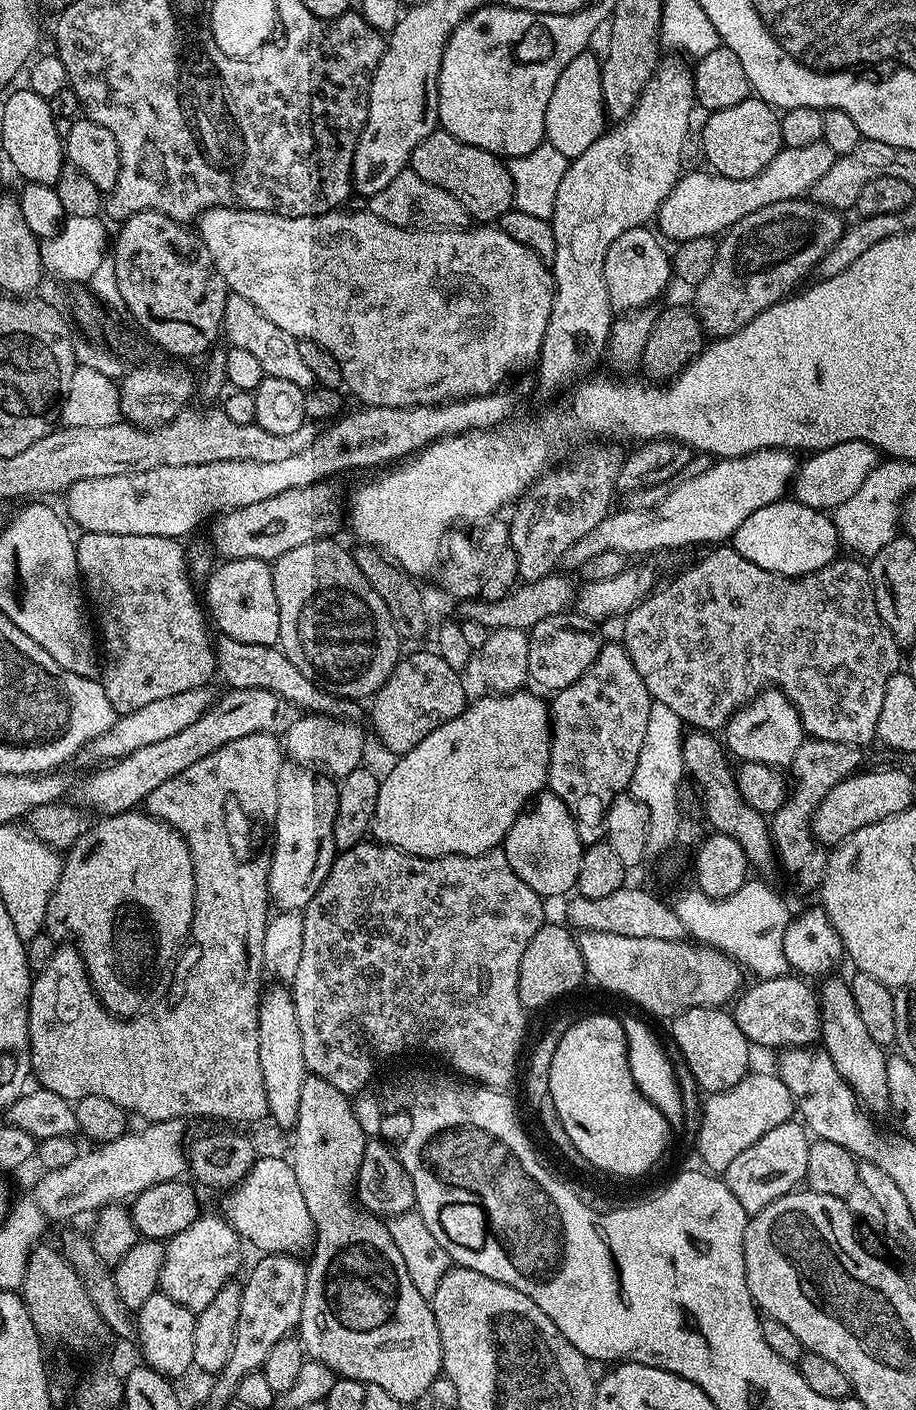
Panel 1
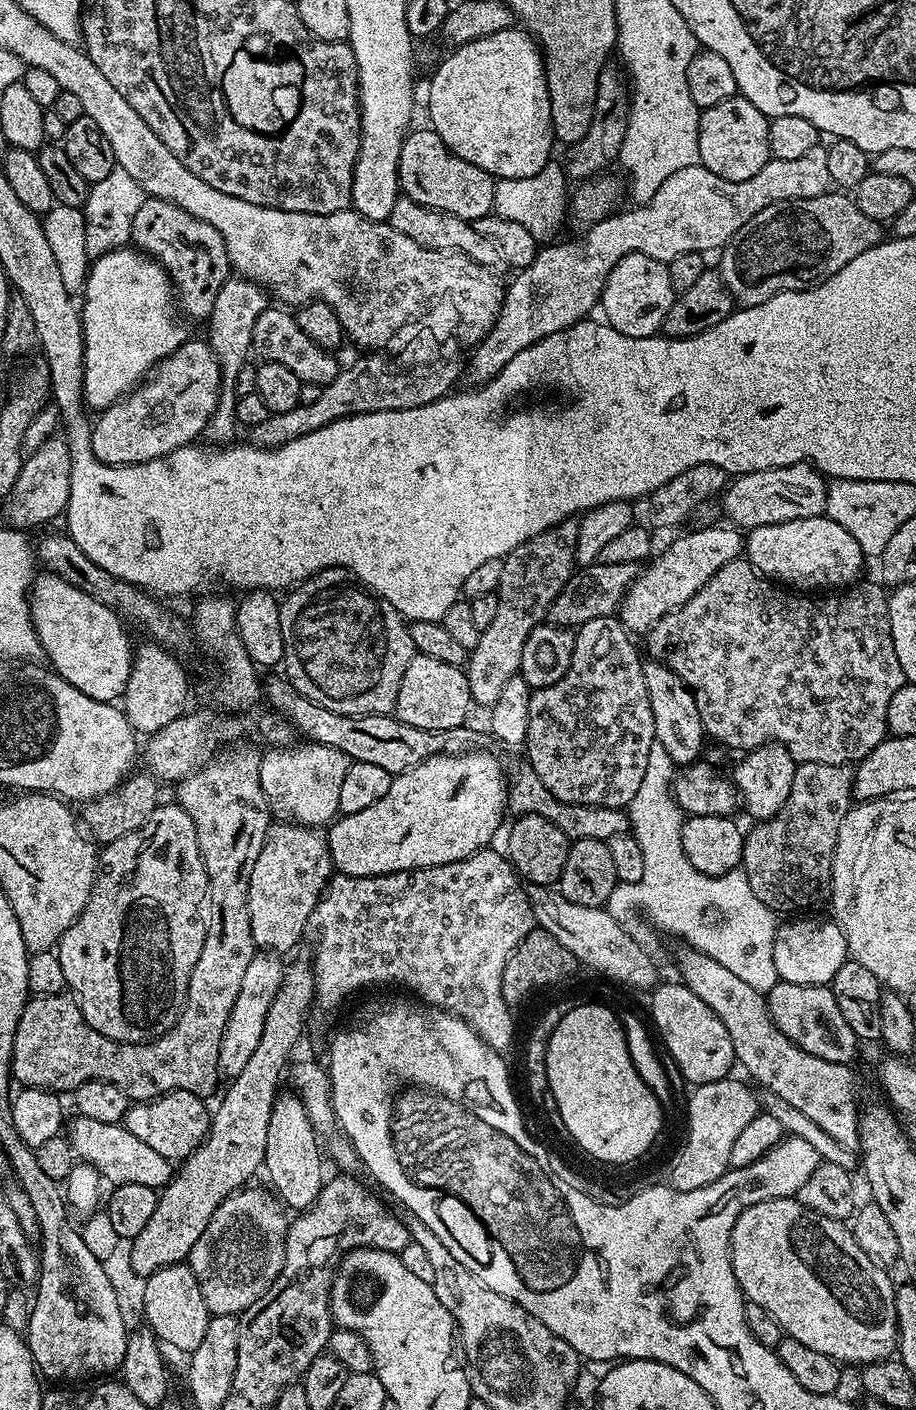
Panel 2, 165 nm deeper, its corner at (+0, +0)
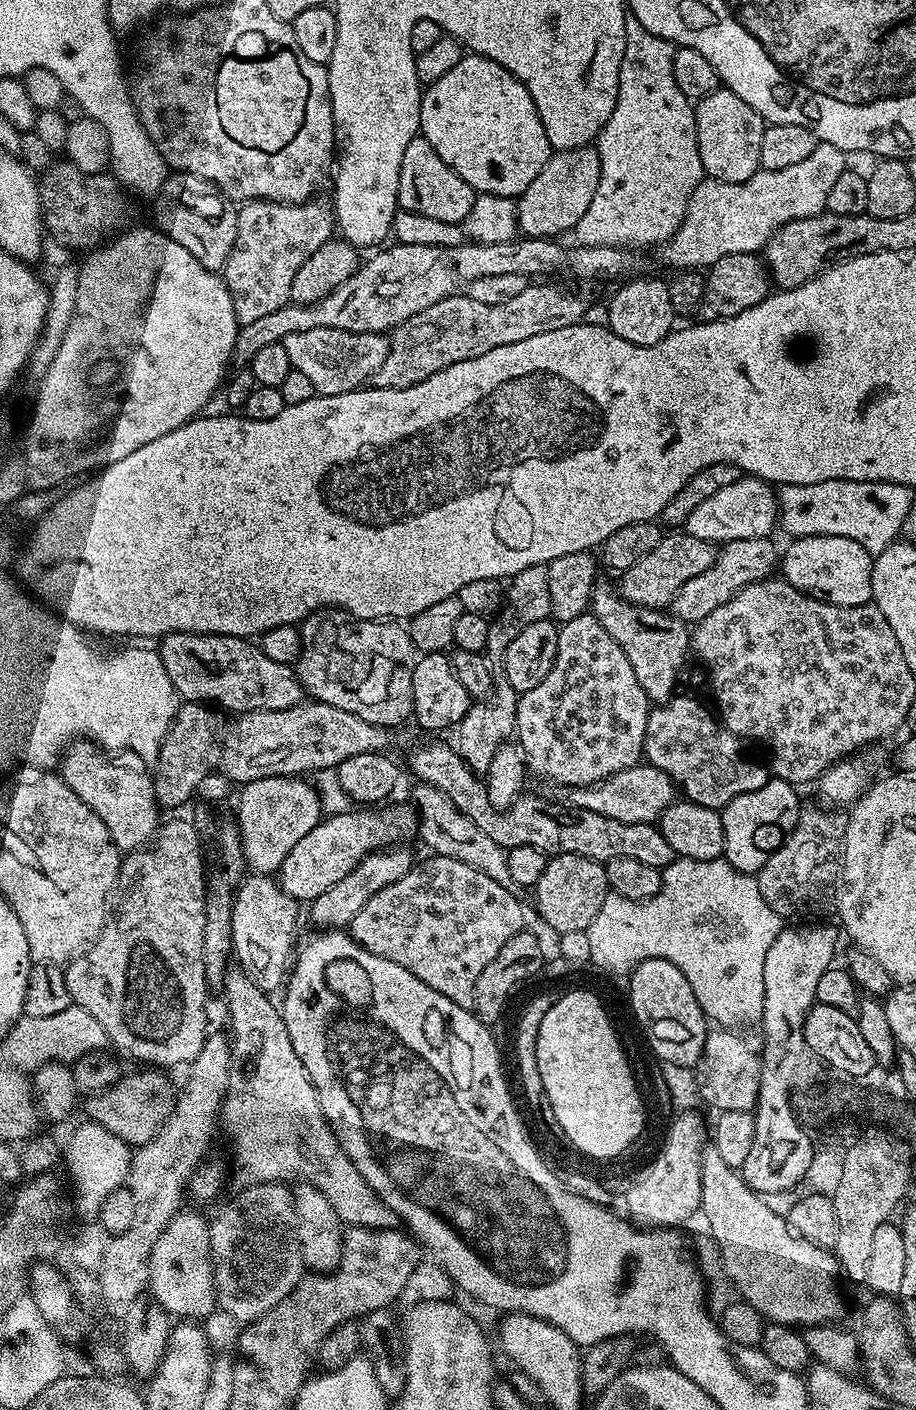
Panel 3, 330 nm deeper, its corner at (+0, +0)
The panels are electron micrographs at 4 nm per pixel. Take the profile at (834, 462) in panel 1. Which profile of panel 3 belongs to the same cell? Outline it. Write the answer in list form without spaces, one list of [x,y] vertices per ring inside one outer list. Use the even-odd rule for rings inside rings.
[[[745,475],[738,482],[718,490],[711,498],[706,498],[706,502],[694,506],[682,528],[694,538],[723,546],[738,538],[771,537],[772,527],[775,529],[777,524],[778,496],[773,485],[755,476]]]

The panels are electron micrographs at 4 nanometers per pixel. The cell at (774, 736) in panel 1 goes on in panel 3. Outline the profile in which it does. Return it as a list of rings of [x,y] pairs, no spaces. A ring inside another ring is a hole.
[[[770,778],[766,782],[766,786],[762,786],[758,790],[750,790],[750,794],[738,794],[738,798],[734,798],[722,809],[720,817],[722,818],[722,834],[724,835],[723,859],[728,860],[730,866],[734,866],[739,872],[749,874],[760,872],[762,866],[766,866],[770,854],[774,854],[774,850],[778,850],[778,846],[784,844],[785,835],[792,832],[798,822],[802,803],[800,804],[800,796],[796,792],[799,792],[797,785],[785,780]]]

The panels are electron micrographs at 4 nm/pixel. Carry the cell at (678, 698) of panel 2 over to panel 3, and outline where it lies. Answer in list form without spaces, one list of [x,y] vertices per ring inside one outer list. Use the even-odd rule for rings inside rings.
[[[604,582],[597,583],[592,592],[590,614],[602,622],[606,634],[622,646],[622,654],[634,666],[638,677],[638,686],[646,690],[649,701],[663,702],[671,700],[677,691],[676,679],[680,676],[680,667],[684,659],[690,656],[690,628],[685,621],[673,616],[671,611],[659,608],[643,608],[620,596],[615,587]]]

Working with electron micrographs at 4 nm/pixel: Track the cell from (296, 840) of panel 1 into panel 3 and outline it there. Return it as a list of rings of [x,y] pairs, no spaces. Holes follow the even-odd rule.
[[[252,874],[236,889],[232,902],[232,952],[234,960],[245,974],[252,979],[262,991],[276,994],[285,987],[290,975],[290,965],[294,960],[294,945],[297,943],[296,923],[302,920],[302,908],[290,894],[280,889],[279,883],[268,874]]]

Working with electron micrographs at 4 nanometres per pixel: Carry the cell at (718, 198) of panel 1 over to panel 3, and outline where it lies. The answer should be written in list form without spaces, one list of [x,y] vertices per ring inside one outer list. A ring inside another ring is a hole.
[[[820,142],[817,143],[814,154],[809,154],[803,162],[773,172],[755,172],[753,176],[746,178],[746,182],[731,184],[706,178],[688,199],[688,213],[684,215],[678,230],[671,240],[663,245],[665,262],[673,264],[673,269],[676,270],[707,270],[714,262],[718,262],[718,258],[726,258],[726,254],[759,253],[765,242],[786,222],[818,216],[825,211],[826,197],[830,195],[838,174],[846,171],[844,160],[846,154],[841,148]]]

